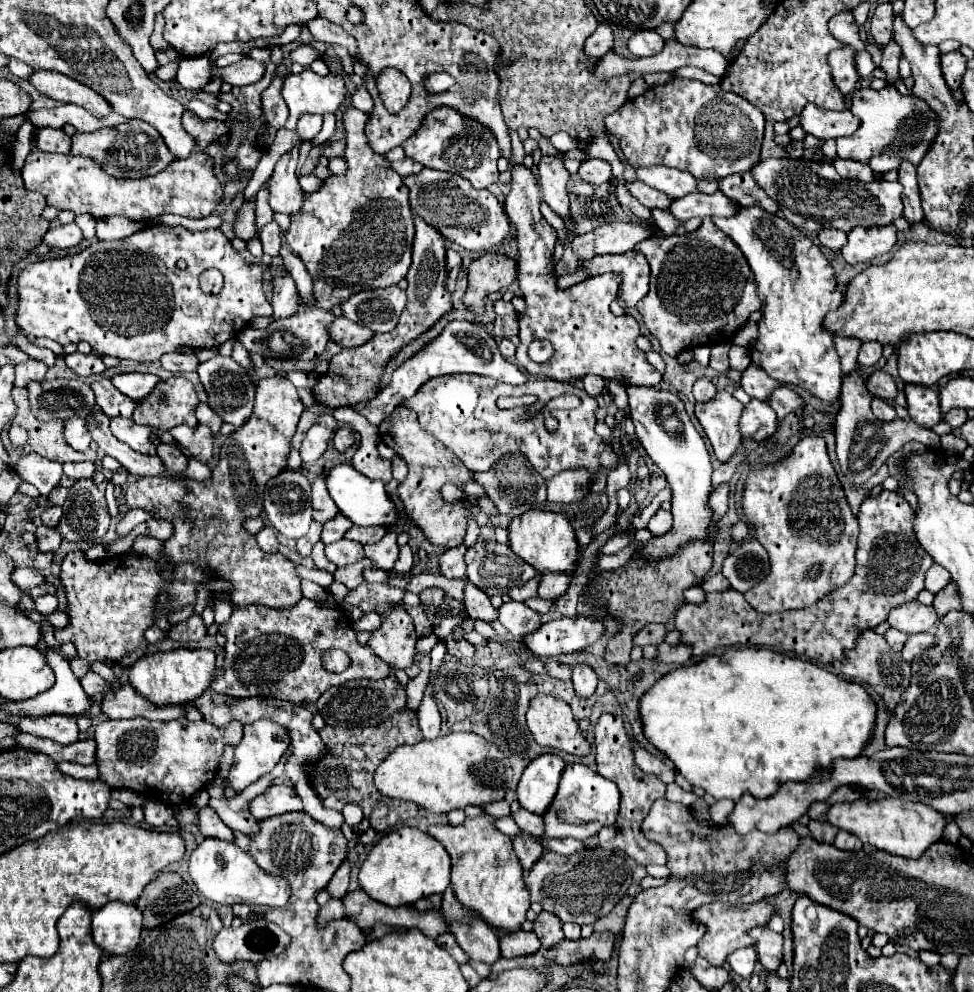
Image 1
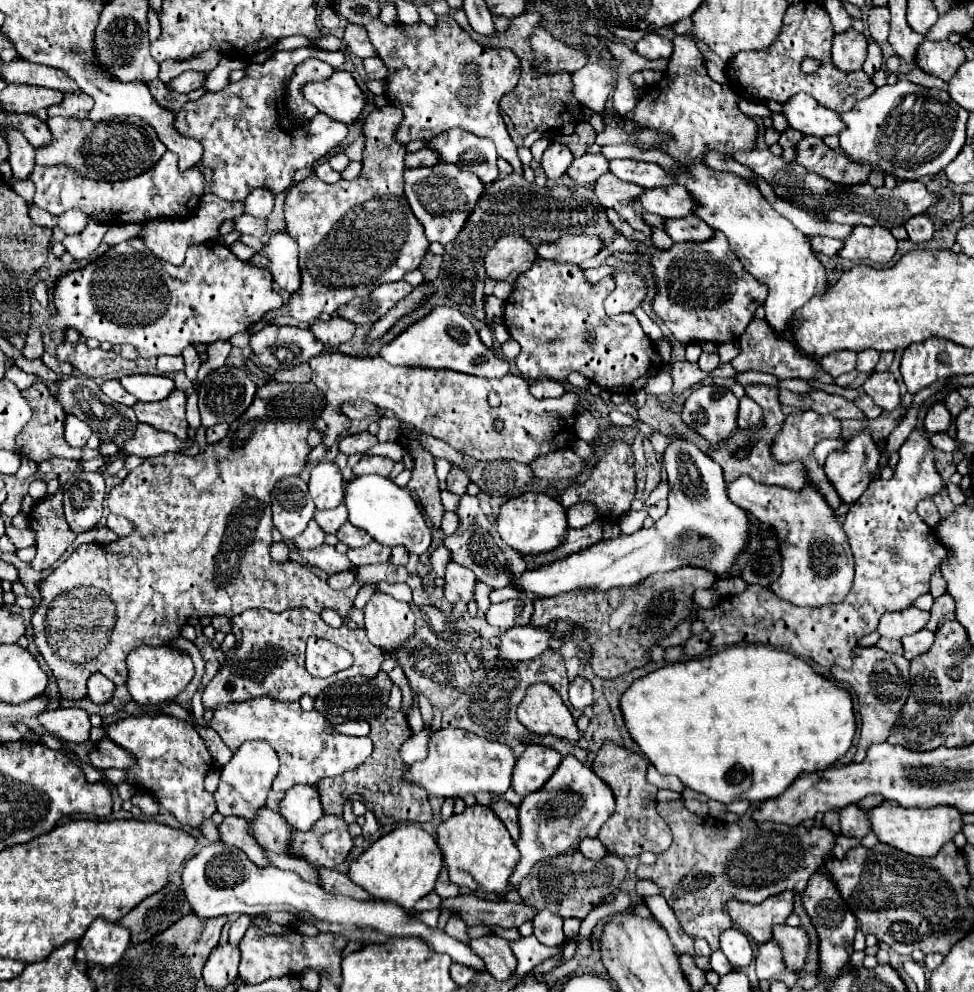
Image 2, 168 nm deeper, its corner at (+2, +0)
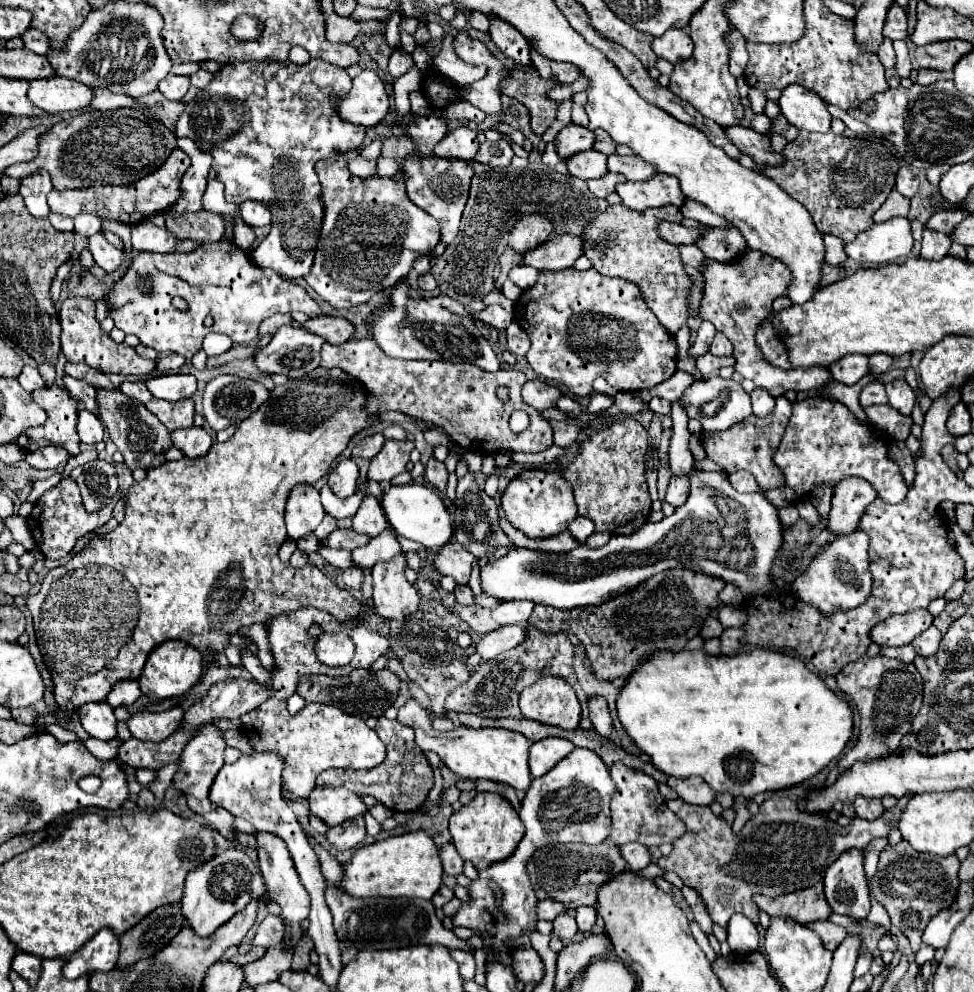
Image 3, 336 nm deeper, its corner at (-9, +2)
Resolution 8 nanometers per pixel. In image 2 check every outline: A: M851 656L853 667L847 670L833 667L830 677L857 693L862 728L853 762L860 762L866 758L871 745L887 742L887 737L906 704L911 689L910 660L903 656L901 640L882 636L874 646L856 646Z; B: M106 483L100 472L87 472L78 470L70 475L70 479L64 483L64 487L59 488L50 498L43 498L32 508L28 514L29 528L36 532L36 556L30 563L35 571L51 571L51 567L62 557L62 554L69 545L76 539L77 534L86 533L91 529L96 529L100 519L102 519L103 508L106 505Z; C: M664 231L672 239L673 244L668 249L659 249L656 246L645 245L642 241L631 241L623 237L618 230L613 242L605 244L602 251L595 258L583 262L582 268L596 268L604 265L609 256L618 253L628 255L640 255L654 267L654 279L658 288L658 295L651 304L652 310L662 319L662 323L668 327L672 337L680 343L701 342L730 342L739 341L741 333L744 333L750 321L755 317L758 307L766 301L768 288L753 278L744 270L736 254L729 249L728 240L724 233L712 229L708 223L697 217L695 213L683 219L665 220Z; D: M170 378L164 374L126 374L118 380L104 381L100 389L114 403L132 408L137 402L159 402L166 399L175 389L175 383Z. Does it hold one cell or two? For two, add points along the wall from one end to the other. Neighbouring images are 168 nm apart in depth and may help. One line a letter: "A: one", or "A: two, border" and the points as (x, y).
A: two, border (875, 646), (888, 652), (902, 655)
B: two, border (61, 489), (62, 510), (65, 521), (76, 534)
C: two, border (715, 230), (706, 240), (673, 242)
D: two, border (116, 380), (127, 390), (137, 401)

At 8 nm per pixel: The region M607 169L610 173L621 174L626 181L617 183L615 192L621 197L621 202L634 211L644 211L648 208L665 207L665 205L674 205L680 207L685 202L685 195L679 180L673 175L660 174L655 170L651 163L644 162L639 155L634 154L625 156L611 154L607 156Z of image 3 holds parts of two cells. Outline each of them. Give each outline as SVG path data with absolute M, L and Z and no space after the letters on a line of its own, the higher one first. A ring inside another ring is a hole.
M611 154L607 156L607 169L608 172L621 174L625 180L631 181L643 181L658 173L655 166L644 162L637 154L628 157Z
M660 173L643 181L626 180L617 183L615 192L621 197L621 202L634 211L665 205L681 208L686 199L679 180L673 175Z

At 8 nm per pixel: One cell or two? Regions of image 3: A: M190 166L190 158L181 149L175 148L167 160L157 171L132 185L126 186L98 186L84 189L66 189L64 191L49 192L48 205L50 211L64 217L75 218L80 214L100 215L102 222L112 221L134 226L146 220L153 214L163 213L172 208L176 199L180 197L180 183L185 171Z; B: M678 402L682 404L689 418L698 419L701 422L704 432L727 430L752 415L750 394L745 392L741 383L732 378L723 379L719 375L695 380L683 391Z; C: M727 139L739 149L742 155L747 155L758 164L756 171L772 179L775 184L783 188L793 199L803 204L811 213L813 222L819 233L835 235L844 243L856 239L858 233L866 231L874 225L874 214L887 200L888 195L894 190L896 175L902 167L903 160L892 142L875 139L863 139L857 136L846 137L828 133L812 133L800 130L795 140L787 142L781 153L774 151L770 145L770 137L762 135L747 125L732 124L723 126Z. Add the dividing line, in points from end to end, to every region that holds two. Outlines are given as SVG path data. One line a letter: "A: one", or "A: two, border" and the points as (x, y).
A: one
B: one
C: two, border (782, 151), (783, 159), (778, 164), (758, 164)

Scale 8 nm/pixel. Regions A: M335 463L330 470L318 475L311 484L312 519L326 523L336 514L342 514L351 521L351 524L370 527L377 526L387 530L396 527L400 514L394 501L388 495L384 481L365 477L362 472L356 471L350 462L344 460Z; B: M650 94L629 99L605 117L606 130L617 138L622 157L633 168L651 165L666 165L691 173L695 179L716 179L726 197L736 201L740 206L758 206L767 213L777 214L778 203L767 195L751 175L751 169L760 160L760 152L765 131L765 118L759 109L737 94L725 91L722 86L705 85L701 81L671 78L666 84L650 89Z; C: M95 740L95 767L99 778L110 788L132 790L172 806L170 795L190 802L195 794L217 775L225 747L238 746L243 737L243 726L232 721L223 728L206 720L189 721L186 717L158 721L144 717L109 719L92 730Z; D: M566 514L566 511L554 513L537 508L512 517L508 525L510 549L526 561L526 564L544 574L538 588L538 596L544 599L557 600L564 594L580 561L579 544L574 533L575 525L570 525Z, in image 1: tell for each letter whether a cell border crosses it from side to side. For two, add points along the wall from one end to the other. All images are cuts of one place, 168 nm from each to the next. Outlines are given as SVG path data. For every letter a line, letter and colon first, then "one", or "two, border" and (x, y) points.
A: two, border (324, 473), (327, 491), (339, 513)
B: two, border (750, 172), (737, 172), (728, 176), (722, 176), (717, 180)
C: one
D: two, border (573, 571), (571, 569), (554, 570), (544, 574)

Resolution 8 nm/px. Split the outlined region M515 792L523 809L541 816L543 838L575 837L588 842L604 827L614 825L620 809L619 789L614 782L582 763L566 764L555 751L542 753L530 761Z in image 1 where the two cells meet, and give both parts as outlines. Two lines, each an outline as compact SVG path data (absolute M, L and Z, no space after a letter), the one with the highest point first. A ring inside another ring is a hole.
M555 751L542 753L530 761L515 790L516 800L521 807L540 816L545 813L558 791L565 765Z
M568 763L562 772L558 791L554 794L549 809L541 815L544 826L543 838L575 837L588 842L589 838L596 836L604 827L614 825L619 809L619 789L614 782L582 763Z

